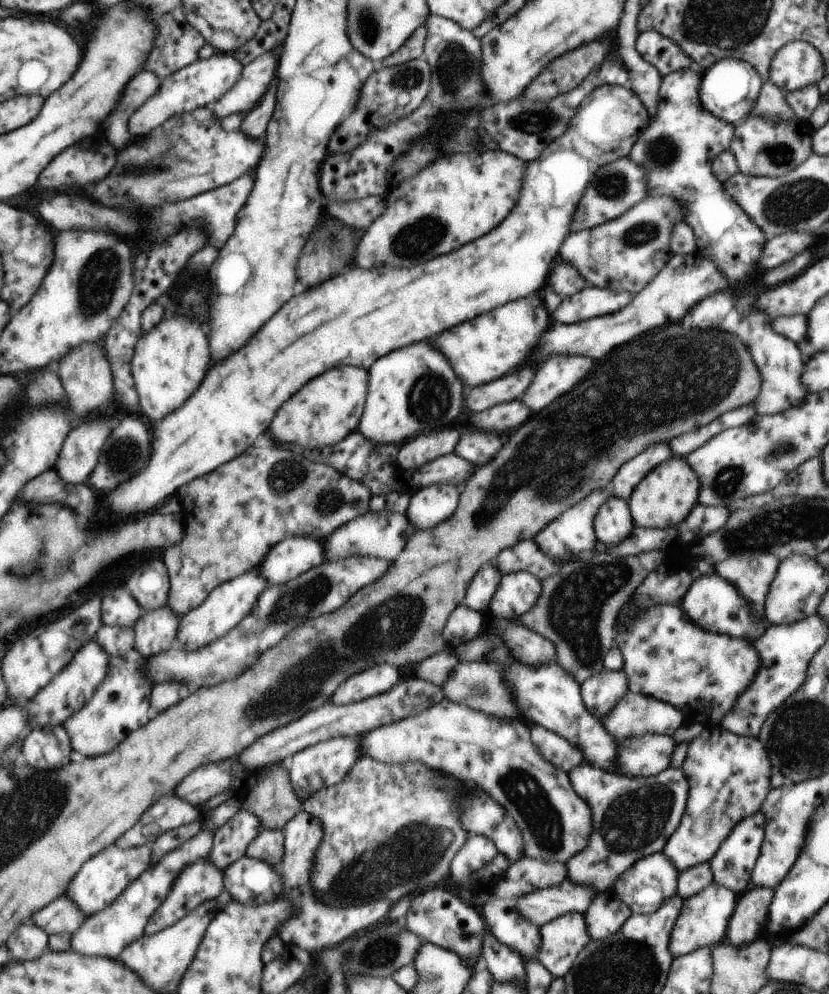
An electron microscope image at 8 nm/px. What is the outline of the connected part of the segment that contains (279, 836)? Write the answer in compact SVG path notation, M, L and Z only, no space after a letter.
M261 829L258 838L250 844L247 856L267 861L279 868L286 858L286 840L283 832Z

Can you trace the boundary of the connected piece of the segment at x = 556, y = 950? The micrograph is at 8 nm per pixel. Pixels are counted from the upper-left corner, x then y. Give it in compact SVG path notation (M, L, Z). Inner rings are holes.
M581 914L561 915L541 928L539 962L549 974L562 978L570 972L579 951L589 943Z

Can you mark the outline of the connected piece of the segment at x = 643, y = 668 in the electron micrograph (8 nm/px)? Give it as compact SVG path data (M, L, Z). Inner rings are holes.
M630 596L618 612L613 642L622 654L622 671L626 673L629 690L674 706L682 713L684 723L698 722L705 727L718 728L723 715L733 708L734 700L746 690L758 671L758 654L753 644L743 637L733 638L707 632L697 625L685 622L685 613L677 605L657 605L643 609L635 608L633 604Z

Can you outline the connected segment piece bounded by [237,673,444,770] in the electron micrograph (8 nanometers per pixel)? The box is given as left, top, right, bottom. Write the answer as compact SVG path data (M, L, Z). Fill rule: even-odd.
M407 673L406 677L389 690L381 694L363 699L350 705L336 705L329 701L321 708L309 711L303 718L289 723L266 734L257 743L246 748L237 758L253 770L260 770L267 764L290 761L299 751L337 737L359 737L374 728L388 725L398 720L405 720L408 716L415 716L418 712L425 712L430 706L443 700L444 694L439 686L419 679Z

